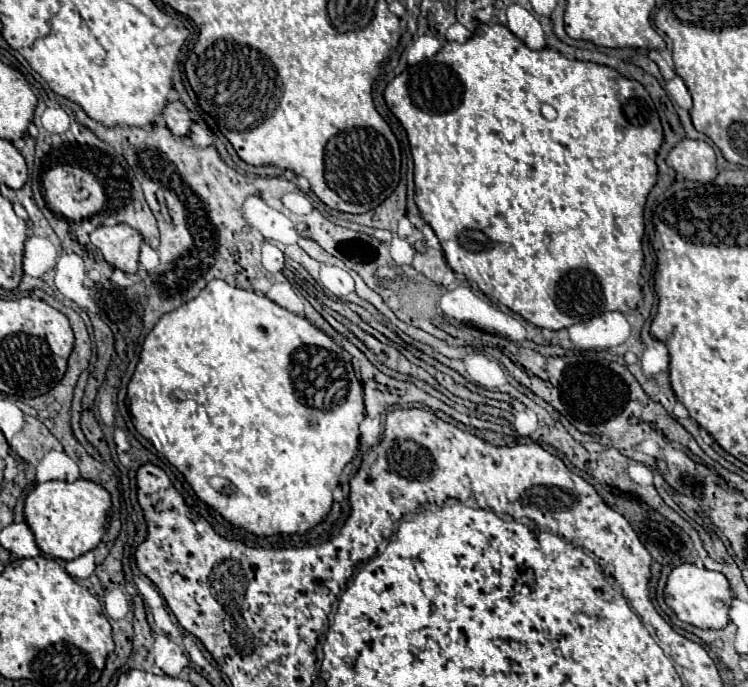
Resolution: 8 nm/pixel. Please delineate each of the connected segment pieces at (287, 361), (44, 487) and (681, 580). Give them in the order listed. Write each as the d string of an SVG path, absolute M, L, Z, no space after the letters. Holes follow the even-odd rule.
M220 279L208 283L200 295L176 311L166 313L154 325L154 329L146 335L140 361L128 385L128 401L130 401L130 415L136 431L148 439L158 453L162 453L190 483L198 499L220 513L232 527L244 529L252 535L270 537L270 535L304 535L316 525L320 525L332 509L334 503L334 489L338 487L340 473L346 463L358 451L358 425L364 419L364 395L358 377L354 375L352 365L346 361L344 351L336 345L328 335L314 329L306 319L286 311L284 307L276 305L268 297L256 295L254 291L232 287ZM214 477L222 477L228 485L222 489L214 489L210 481Z
M76 479L74 483L66 483L66 481L46 481L46 483L38 483L34 489L28 491L26 499L24 499L24 519L30 525L36 545L40 547L42 553L52 555L54 559L76 559L82 553L94 549L104 533L106 533L106 515L110 509L110 495L104 487L100 487L94 481L86 481L86 479Z
M682 563L672 569L664 587L666 605L676 613L684 623L690 623L700 629L722 629L728 625L728 609L732 603L728 581L722 573L708 571L690 563Z

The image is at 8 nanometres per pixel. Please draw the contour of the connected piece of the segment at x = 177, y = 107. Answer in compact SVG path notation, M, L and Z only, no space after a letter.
M180 101L168 103L168 105L164 107L164 111L162 111L162 117L164 117L168 129L170 129L174 135L184 137L184 135L190 133L190 123L192 123L192 119L190 119L188 109L186 109Z

